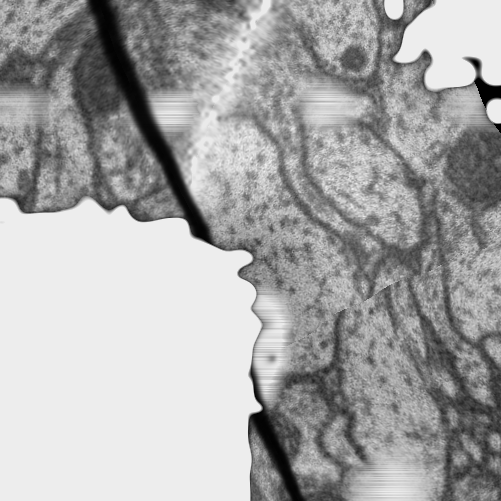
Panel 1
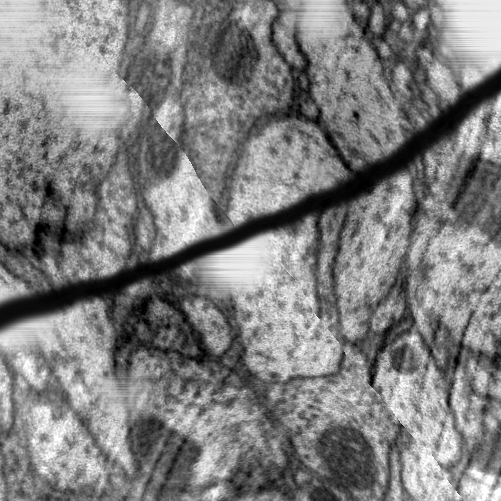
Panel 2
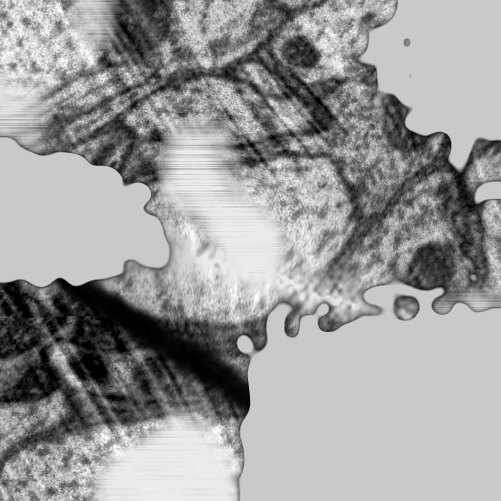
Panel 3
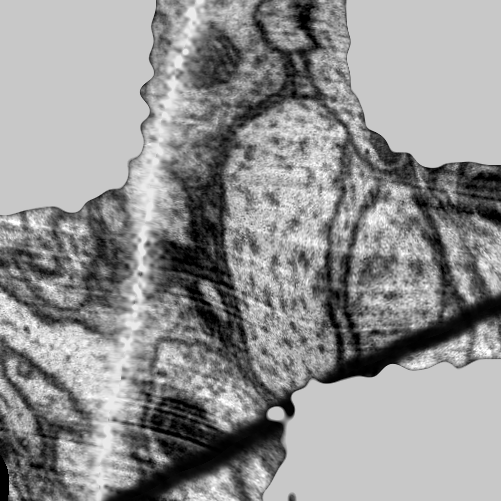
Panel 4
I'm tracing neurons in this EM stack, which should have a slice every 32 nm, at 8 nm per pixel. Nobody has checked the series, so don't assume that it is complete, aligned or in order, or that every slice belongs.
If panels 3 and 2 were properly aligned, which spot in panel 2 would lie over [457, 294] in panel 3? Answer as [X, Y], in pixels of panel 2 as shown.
[137, 479]

